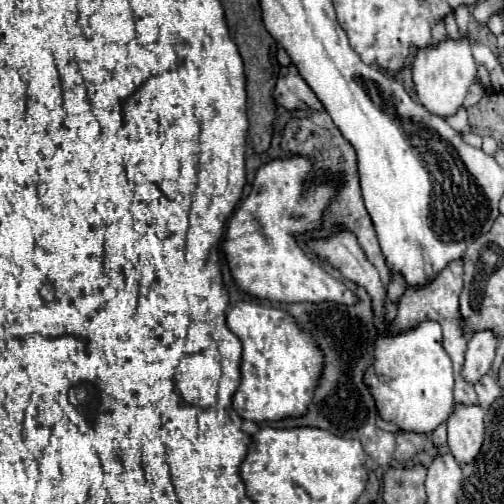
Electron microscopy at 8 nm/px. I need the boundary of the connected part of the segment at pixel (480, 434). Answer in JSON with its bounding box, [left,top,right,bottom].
[448,403,484,463]

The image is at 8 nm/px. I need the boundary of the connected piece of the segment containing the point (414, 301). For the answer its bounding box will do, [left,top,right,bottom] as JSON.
[394,259,476,403]

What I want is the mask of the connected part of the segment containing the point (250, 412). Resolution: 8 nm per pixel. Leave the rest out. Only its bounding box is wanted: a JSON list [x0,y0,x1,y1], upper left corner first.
[226,301,324,423]

